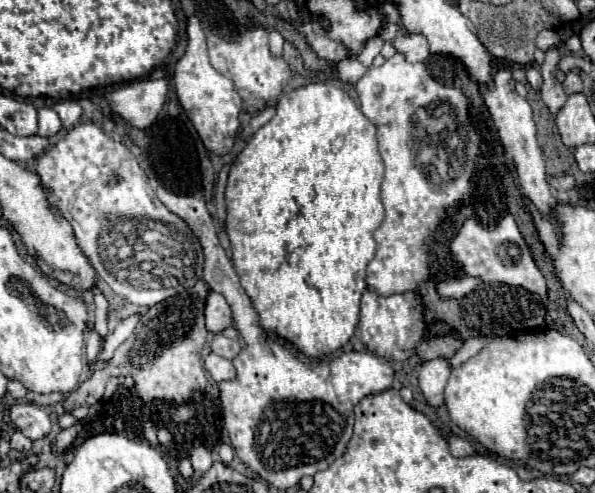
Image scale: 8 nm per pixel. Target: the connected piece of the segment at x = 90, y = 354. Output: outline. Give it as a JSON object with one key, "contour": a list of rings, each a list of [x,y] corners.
{"contour":[[[90,330],[86,336],[86,360],[88,360],[88,364],[96,362],[100,350],[102,350],[102,338],[94,330]]]}

